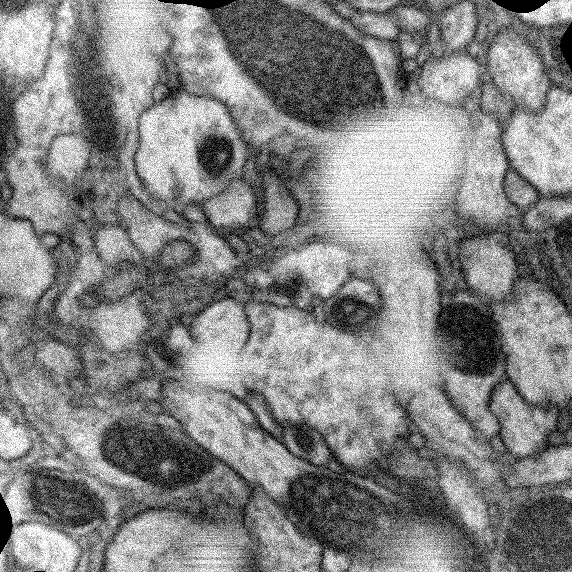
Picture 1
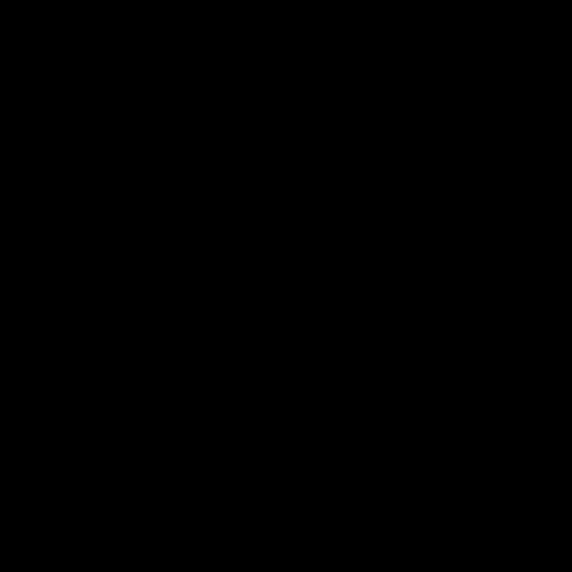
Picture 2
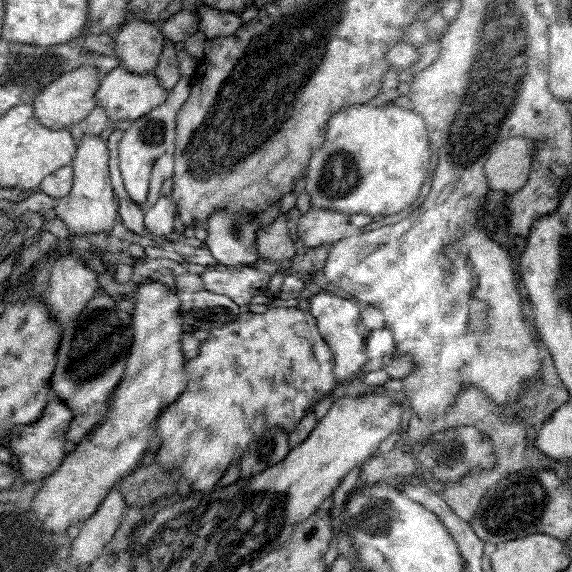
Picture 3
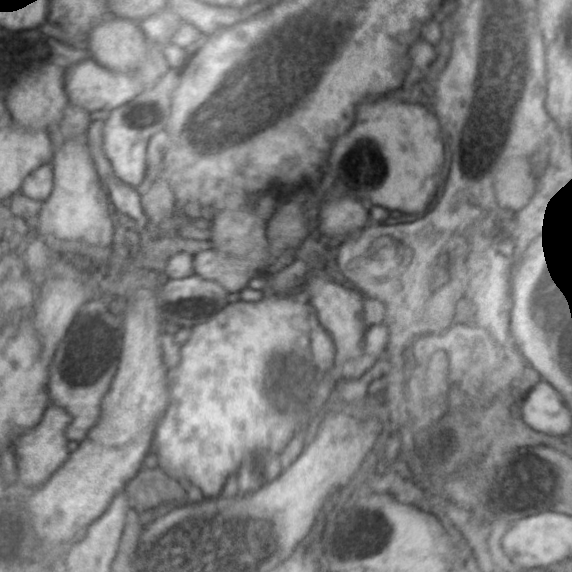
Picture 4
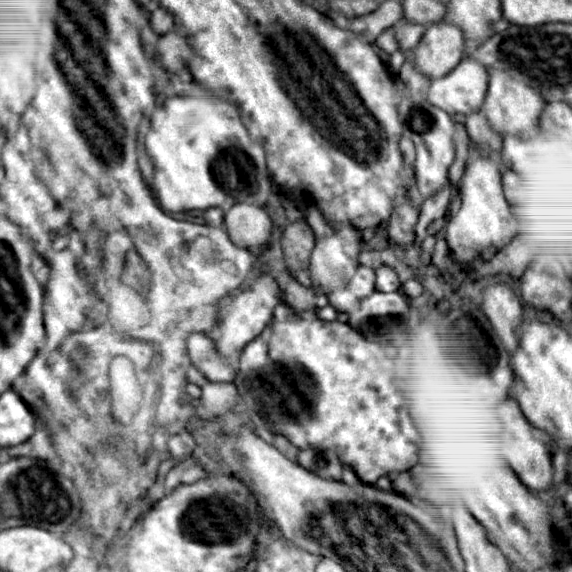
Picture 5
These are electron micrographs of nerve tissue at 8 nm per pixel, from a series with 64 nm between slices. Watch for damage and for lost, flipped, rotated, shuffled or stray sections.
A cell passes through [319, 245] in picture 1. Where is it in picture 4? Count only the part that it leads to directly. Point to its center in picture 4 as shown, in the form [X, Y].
[233, 273]

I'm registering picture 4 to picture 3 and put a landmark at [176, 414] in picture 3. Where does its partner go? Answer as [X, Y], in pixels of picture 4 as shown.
[168, 422]

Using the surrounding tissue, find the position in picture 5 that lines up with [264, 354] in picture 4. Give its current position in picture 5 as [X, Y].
[313, 372]

